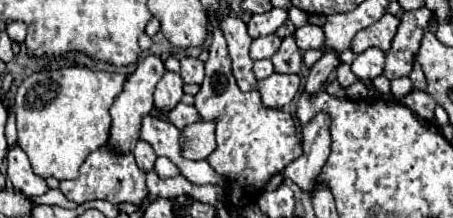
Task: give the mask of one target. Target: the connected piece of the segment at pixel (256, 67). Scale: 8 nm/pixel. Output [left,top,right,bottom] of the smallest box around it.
[253,60,273,80]

